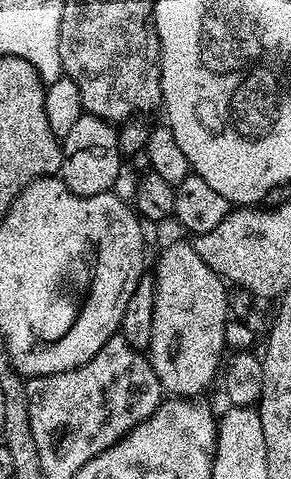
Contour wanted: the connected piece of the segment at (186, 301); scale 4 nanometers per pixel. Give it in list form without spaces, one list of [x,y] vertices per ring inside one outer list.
[[[190,243],[171,244],[159,256],[153,269],[155,277],[155,305],[153,306],[153,338],[149,359],[160,384],[172,397],[199,398],[221,372],[225,360],[225,326],[229,319],[227,310],[228,285],[224,279],[201,260]]]

